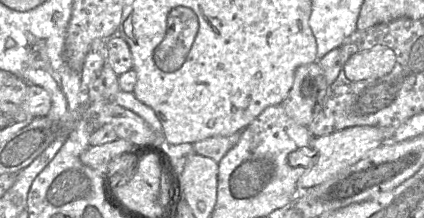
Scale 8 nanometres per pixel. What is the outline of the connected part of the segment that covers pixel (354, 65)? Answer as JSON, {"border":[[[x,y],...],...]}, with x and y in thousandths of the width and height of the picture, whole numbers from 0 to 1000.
{"border":[[[889,206],[830,252],[811,298],[811,339],[835,376],[887,362],[917,339],[929,298],[929,239],[910,211]]]}

